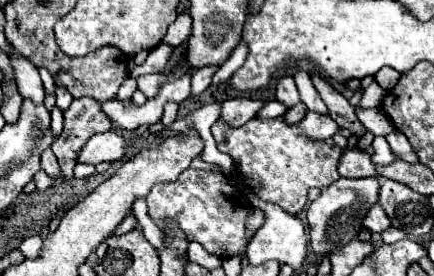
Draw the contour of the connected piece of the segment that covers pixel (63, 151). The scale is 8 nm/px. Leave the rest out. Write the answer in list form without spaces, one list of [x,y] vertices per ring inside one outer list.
[[[75,99],[63,115],[65,115],[63,133],[51,145],[61,167],[59,177],[53,179],[53,187],[59,187],[61,183],[73,179],[73,167],[77,165],[75,155],[79,147],[83,147],[83,143],[91,135],[105,133],[111,129],[111,123],[107,123],[107,115],[103,115],[101,111],[101,103],[95,103],[95,99]]]

